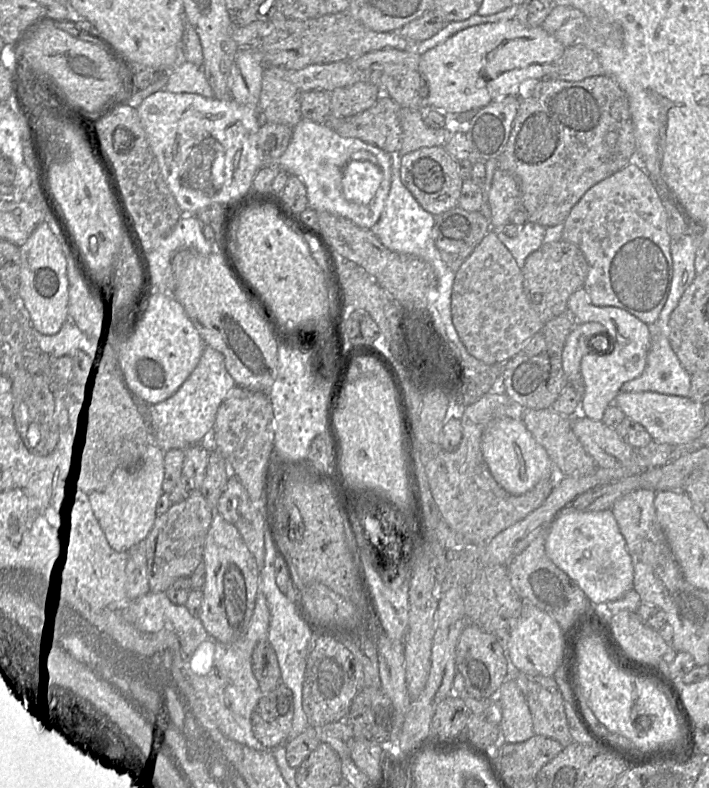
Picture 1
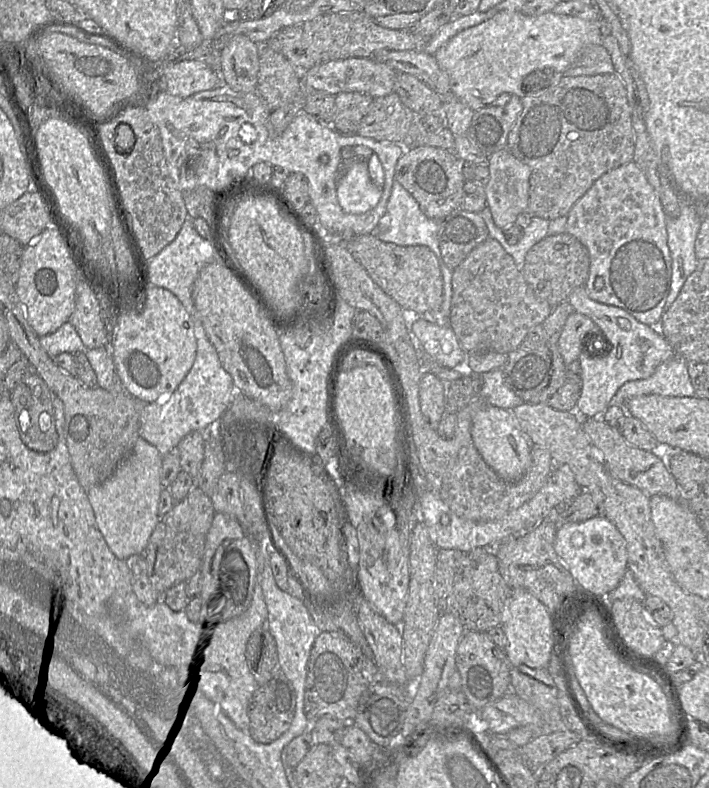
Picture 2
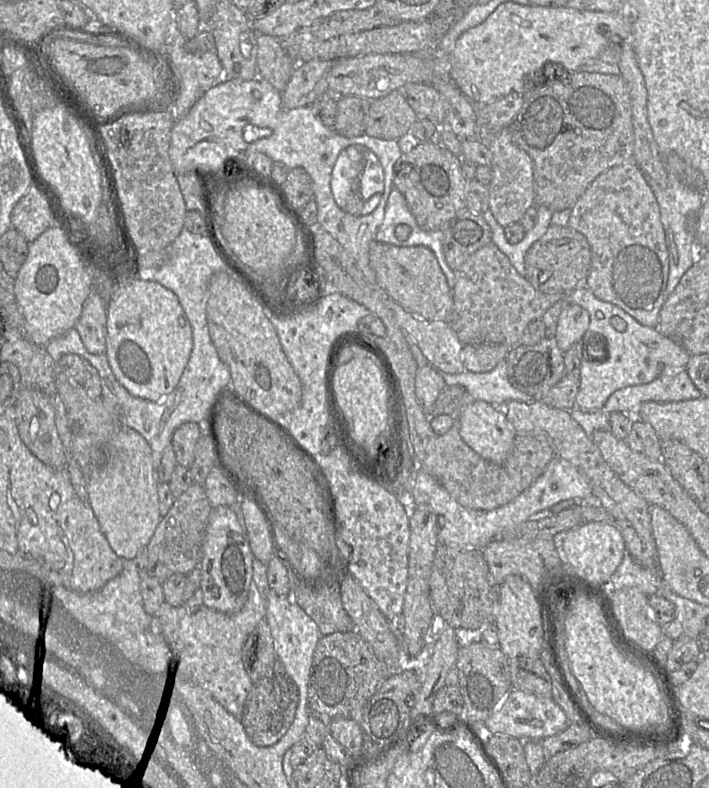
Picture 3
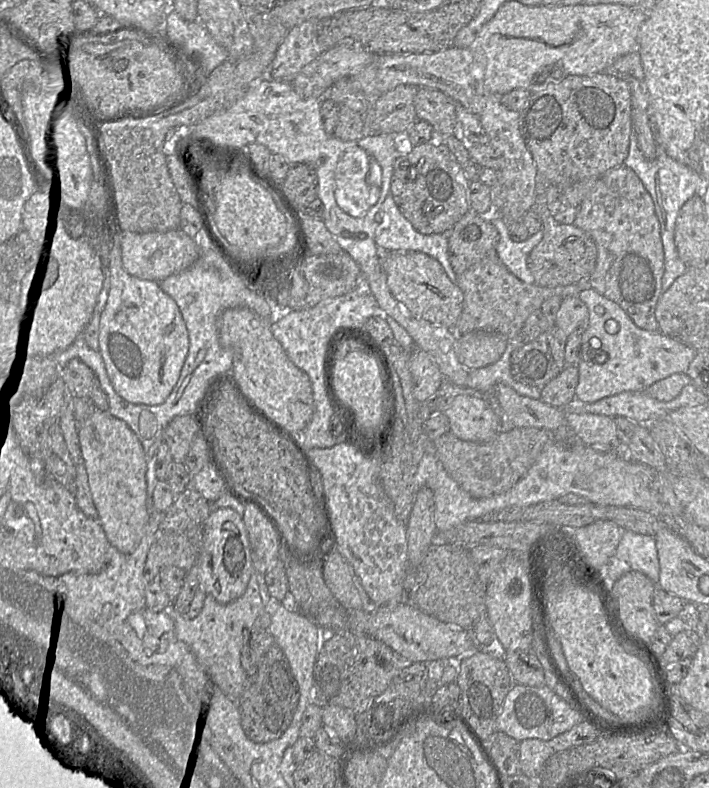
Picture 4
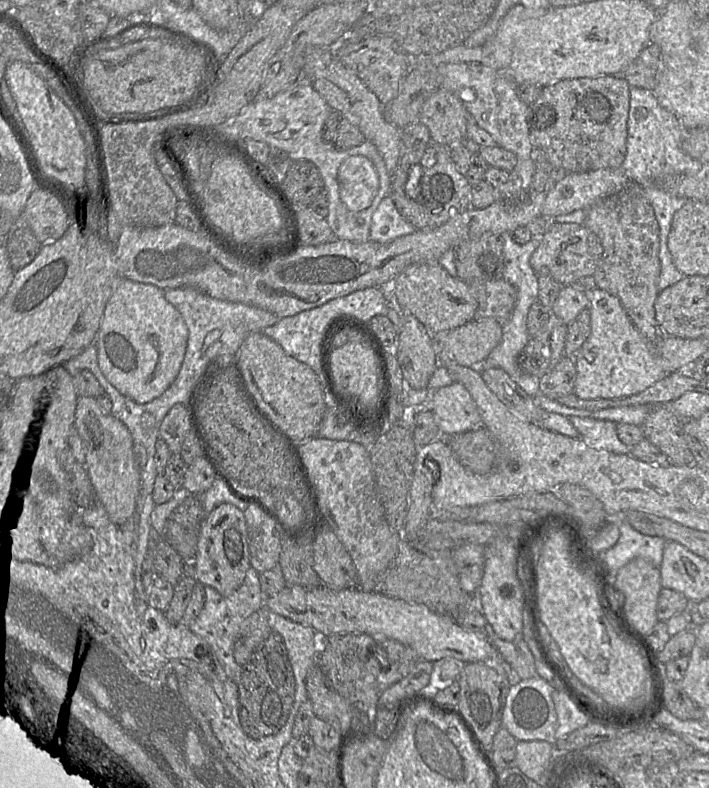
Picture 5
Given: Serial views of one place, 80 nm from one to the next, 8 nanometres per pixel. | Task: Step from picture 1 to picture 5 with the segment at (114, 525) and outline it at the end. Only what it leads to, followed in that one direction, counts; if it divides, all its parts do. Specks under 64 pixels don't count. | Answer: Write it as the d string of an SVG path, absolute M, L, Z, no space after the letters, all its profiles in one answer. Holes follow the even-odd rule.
M93 397L79 398L74 426L83 444L86 470L96 495L104 506L110 522L123 525L135 511L141 484L141 473L133 453L132 436L120 420L103 413Z

